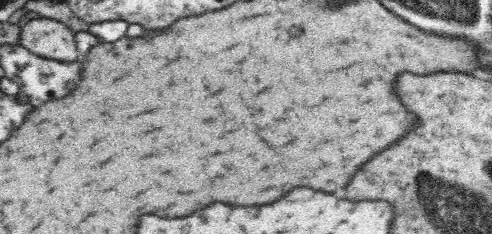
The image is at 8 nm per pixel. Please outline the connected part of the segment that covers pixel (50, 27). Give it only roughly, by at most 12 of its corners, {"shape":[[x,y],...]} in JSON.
{"shape":[[40,17],[21,27],[20,45],[39,57],[81,58],[66,24]]}

